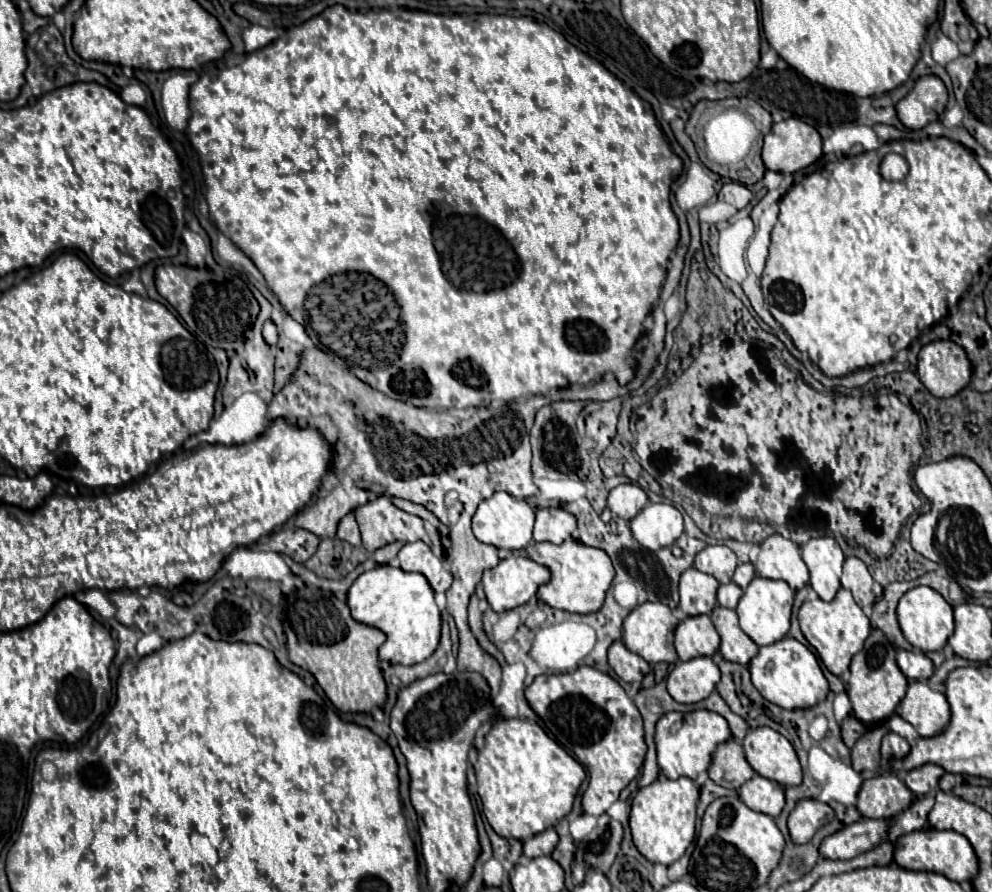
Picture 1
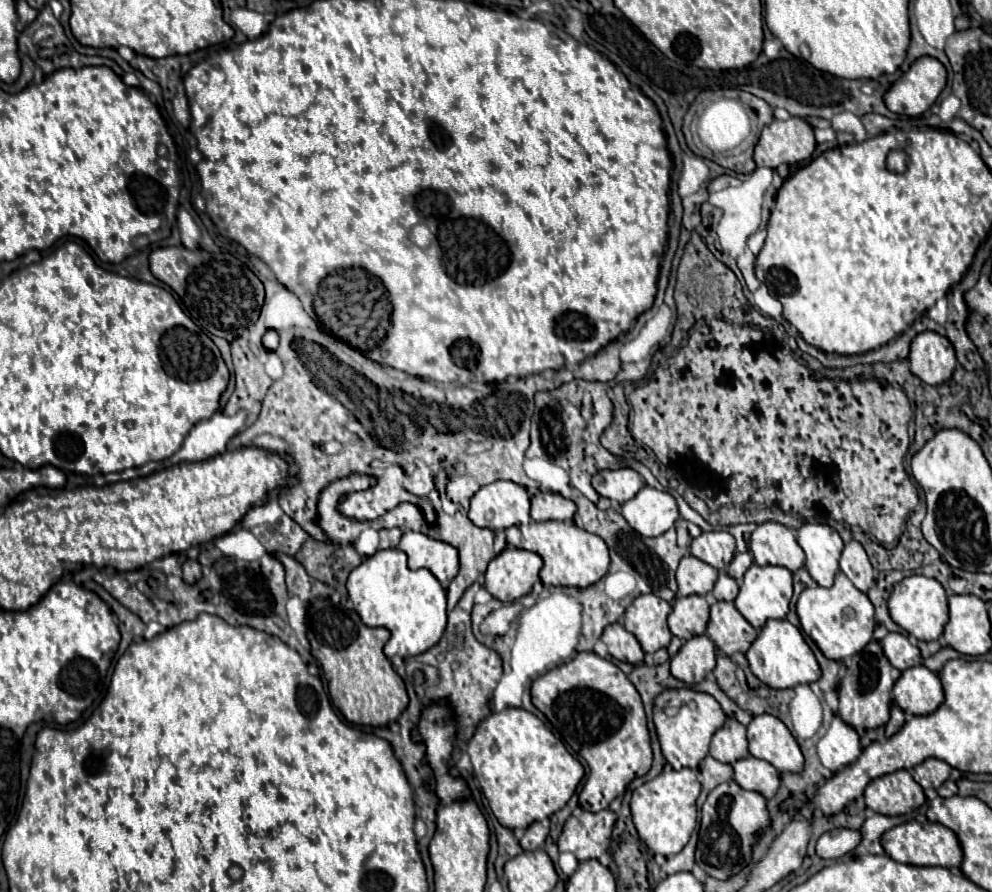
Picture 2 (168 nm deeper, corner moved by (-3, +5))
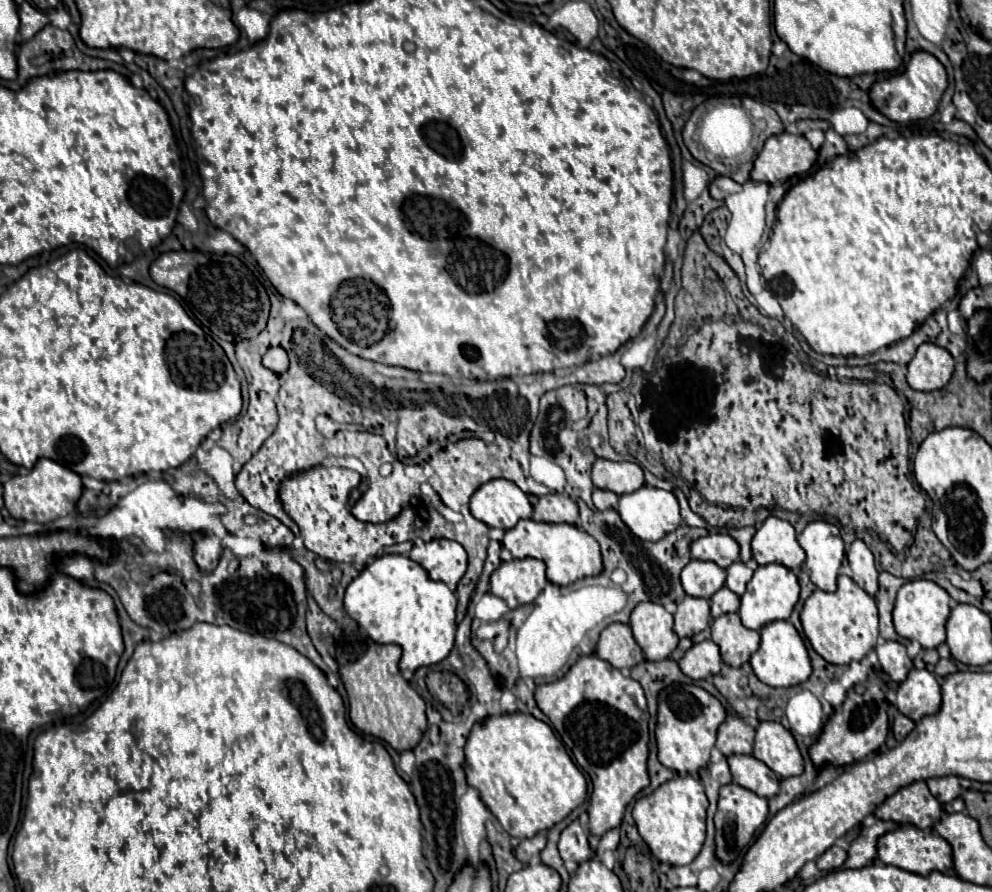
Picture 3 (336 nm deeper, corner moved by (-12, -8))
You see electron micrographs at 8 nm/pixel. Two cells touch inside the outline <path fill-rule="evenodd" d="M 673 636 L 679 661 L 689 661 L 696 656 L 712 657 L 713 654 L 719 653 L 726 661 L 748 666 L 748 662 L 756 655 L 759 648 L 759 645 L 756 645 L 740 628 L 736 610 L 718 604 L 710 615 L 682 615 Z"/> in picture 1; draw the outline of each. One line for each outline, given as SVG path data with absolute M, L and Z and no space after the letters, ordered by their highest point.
M717 604L709 616L720 635L719 655L726 661L748 666L750 659L756 655L759 645L756 645L740 628L736 610Z
M682 615L673 636L679 661L689 661L696 656L712 657L718 653L720 635L709 615Z

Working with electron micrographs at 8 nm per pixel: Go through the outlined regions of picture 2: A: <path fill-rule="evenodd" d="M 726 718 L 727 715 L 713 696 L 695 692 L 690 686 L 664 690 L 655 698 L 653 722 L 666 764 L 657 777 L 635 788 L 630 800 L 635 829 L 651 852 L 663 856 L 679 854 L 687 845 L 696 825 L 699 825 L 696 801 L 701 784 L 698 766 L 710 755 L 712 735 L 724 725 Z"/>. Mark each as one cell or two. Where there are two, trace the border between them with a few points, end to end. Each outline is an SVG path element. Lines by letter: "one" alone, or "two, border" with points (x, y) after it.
A: two, border (666, 762), (675, 769), (688, 767), (697, 770)

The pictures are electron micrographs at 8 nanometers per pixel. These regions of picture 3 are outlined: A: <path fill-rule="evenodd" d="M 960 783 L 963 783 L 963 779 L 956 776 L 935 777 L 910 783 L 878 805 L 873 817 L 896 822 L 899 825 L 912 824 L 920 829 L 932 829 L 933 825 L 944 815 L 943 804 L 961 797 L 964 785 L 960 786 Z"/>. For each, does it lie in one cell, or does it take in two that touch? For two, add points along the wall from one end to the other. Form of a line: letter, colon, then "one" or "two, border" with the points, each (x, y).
A: two, border (926, 780), (929, 792), (942, 804)

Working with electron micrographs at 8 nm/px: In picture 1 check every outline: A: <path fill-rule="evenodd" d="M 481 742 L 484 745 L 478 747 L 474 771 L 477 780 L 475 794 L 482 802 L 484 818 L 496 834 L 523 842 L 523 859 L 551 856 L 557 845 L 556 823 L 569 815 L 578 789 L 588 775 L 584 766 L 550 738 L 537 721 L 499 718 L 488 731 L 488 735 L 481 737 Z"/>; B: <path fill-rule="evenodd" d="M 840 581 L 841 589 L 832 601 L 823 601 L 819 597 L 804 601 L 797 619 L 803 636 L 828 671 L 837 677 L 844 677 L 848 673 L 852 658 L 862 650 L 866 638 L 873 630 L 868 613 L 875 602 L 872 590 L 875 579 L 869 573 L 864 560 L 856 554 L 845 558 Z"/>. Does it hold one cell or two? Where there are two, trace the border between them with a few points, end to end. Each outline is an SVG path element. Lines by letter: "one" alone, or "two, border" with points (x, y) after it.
A: two, border (554, 827), (548, 826), (522, 841)
B: two, border (841, 587), (847, 588), (851, 592), (853, 600), (867, 613)

